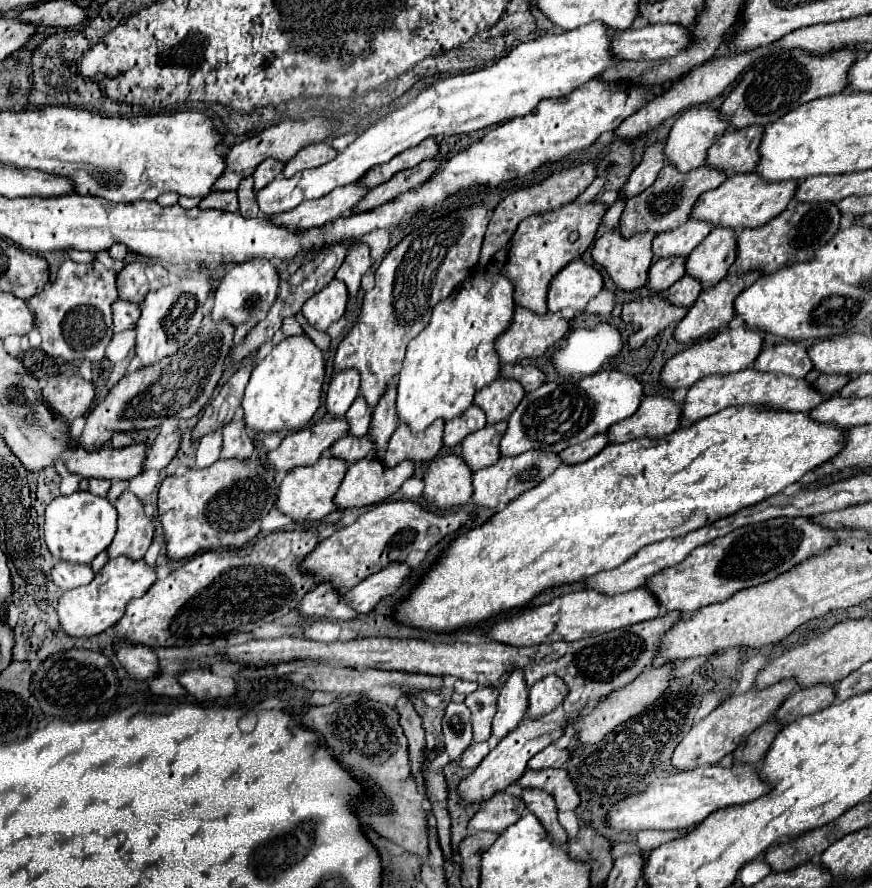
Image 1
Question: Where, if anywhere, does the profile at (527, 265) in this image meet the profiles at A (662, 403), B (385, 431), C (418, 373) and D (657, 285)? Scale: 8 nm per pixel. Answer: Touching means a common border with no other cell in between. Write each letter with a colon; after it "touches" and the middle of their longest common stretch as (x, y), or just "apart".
A: apart
B: apart
C: touches (514, 287)
D: apart

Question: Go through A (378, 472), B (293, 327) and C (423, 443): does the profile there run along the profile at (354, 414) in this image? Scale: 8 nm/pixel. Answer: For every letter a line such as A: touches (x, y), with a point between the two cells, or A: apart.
A: apart
B: apart
C: apart

